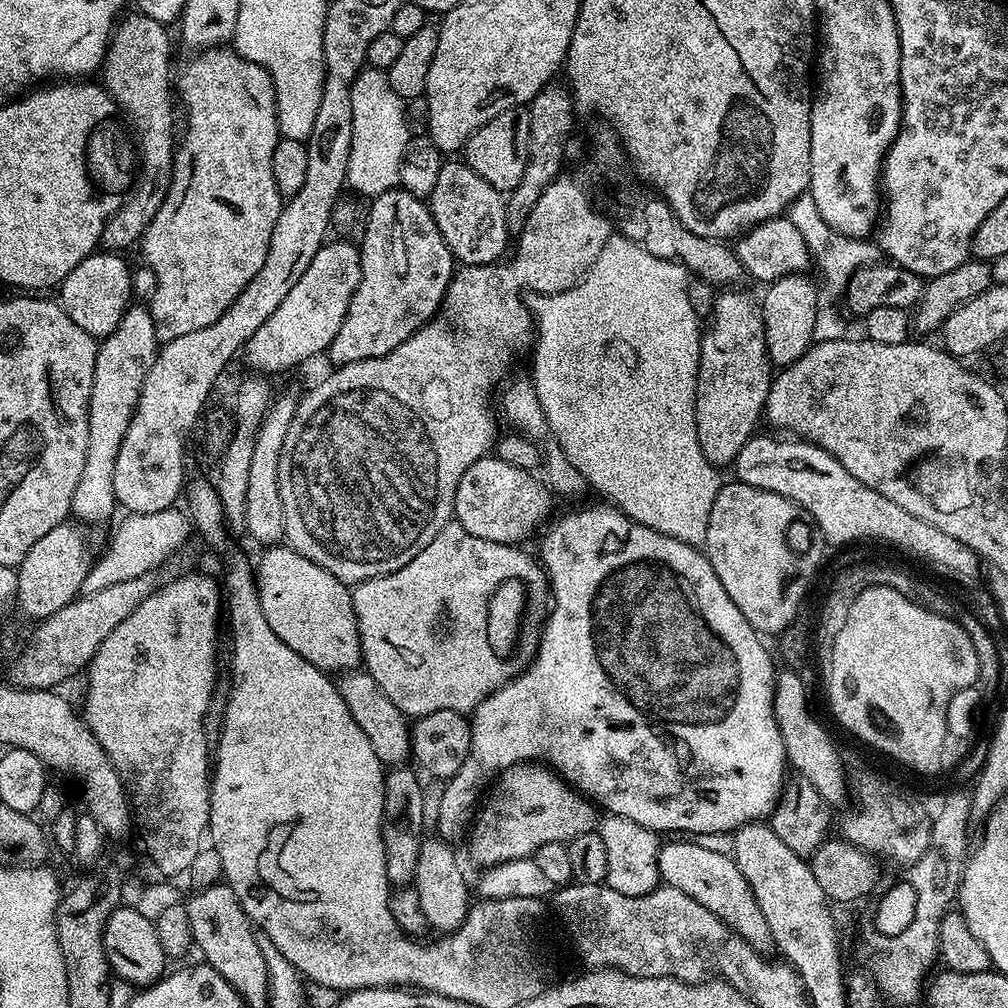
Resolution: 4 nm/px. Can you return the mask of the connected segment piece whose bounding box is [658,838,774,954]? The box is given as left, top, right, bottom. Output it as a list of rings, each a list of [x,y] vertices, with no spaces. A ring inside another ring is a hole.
[[[676,838],[673,844],[661,843],[658,854],[658,870],[661,881],[674,890],[682,890],[682,894],[690,894],[694,902],[702,902],[706,910],[713,912],[725,927],[737,932],[755,952],[768,954],[774,945],[770,934],[770,925],[762,915],[762,906],[758,906],[758,898],[754,898],[754,890],[750,890],[750,882],[738,870],[735,859],[728,854],[706,850],[691,839]]]

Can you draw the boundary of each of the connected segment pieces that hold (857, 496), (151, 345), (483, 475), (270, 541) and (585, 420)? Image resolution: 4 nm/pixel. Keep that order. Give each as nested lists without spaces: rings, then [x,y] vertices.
[[[754,434],[742,446],[734,461],[735,479],[741,484],[749,484],[762,490],[770,490],[787,500],[793,500],[820,529],[821,536],[829,545],[848,544],[851,540],[885,540],[928,564],[933,564],[944,576],[953,576],[956,580],[976,580],[980,576],[982,561],[970,546],[958,542],[958,538],[950,538],[938,530],[938,526],[930,526],[930,522],[922,522],[922,518],[914,518],[902,506],[890,502],[878,490],[870,490],[838,458],[834,458],[817,444],[799,438],[775,440],[772,436]]]
[[[129,307],[125,312],[122,322],[109,336],[103,337],[96,353],[94,366],[94,386],[90,390],[88,403],[88,449],[86,450],[86,466],[82,470],[82,478],[78,486],[74,486],[71,515],[77,521],[85,520],[88,524],[100,524],[112,516],[112,511],[117,511],[118,505],[114,494],[114,462],[118,462],[118,450],[122,446],[122,438],[126,438],[126,430],[130,426],[130,418],[140,401],[140,392],[144,389],[146,374],[158,355],[158,341],[156,327],[152,321],[152,313],[147,307]]]
[[[489,454],[479,459],[462,474],[455,491],[453,515],[468,533],[490,542],[523,543],[552,510],[552,494],[548,486],[531,472]]]
[[[284,392],[275,397],[268,413],[264,416],[260,429],[256,432],[254,442],[254,466],[252,481],[248,487],[248,527],[247,535],[252,535],[263,546],[276,546],[285,539],[286,514],[282,506],[282,494],[278,486],[278,470],[280,469],[280,451],[286,442],[286,430],[290,430],[290,422],[294,422],[297,393]]]
[[[613,234],[608,237],[606,246],[598,254],[598,258],[590,266],[590,270],[580,281],[577,282],[573,288],[565,292],[555,292],[553,296],[545,296],[543,294],[537,295],[536,308],[534,304],[534,324],[538,329],[538,339],[535,341],[534,349],[536,348],[536,357],[532,360],[532,373],[530,378],[536,385],[536,393],[538,394],[538,402],[544,411],[544,417],[548,422],[548,432],[551,439],[558,445],[559,448],[566,454],[566,458],[570,458],[570,462],[574,462],[574,466],[578,466],[578,470],[582,474],[582,478],[586,478],[589,489],[594,493],[601,492],[603,499],[611,504],[613,508],[619,508],[621,512],[631,518],[634,522],[638,522],[647,528],[653,528],[655,532],[666,534],[670,538],[678,538],[682,542],[691,544],[693,546],[703,545],[706,538],[706,530],[710,522],[710,510],[714,506],[714,498],[718,498],[722,487],[722,479],[718,473],[717,465],[710,463],[706,458],[706,454],[702,454],[702,446],[698,442],[698,426],[696,425],[696,383],[698,382],[698,366],[700,365],[700,337],[702,335],[702,324],[698,317],[694,314],[694,306],[690,306],[690,294],[688,293],[688,286],[690,283],[690,273],[688,269],[683,268],[681,264],[677,264],[675,260],[666,260],[662,258],[654,258],[654,254],[646,251],[643,244],[629,240],[623,234]]]

